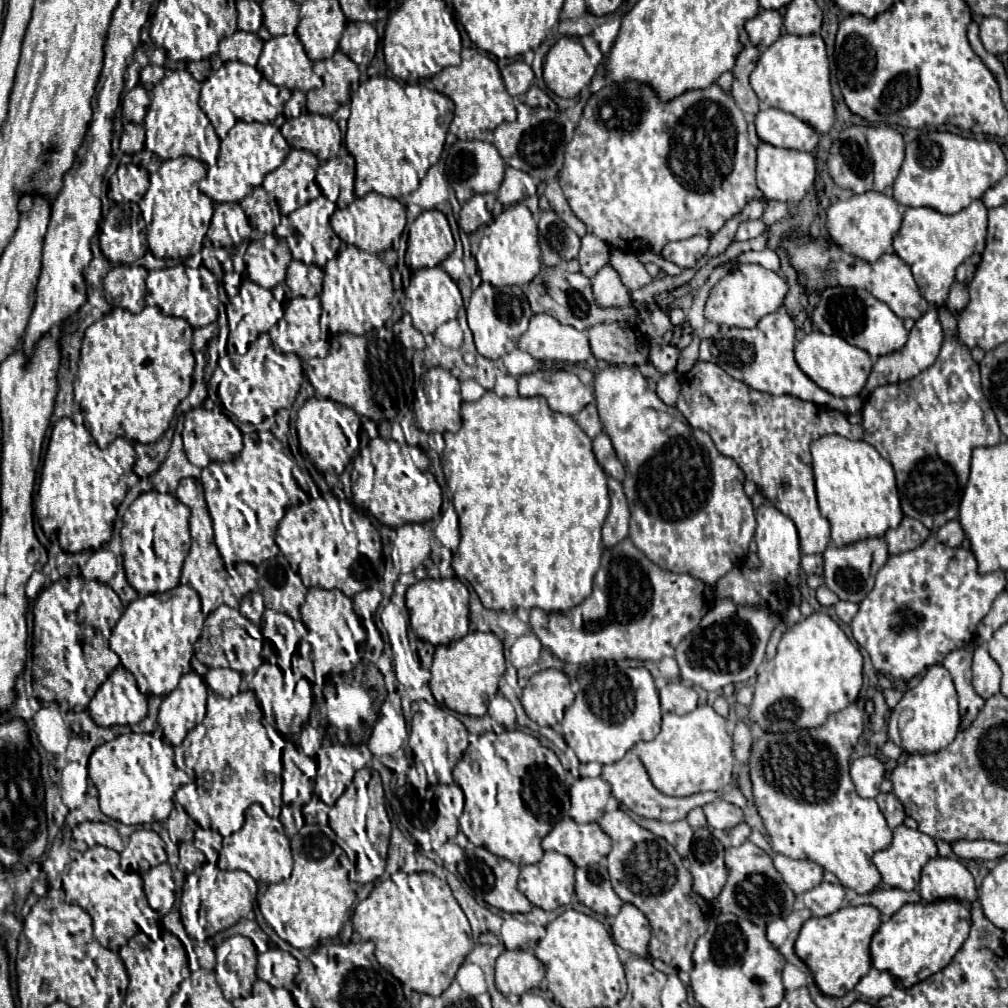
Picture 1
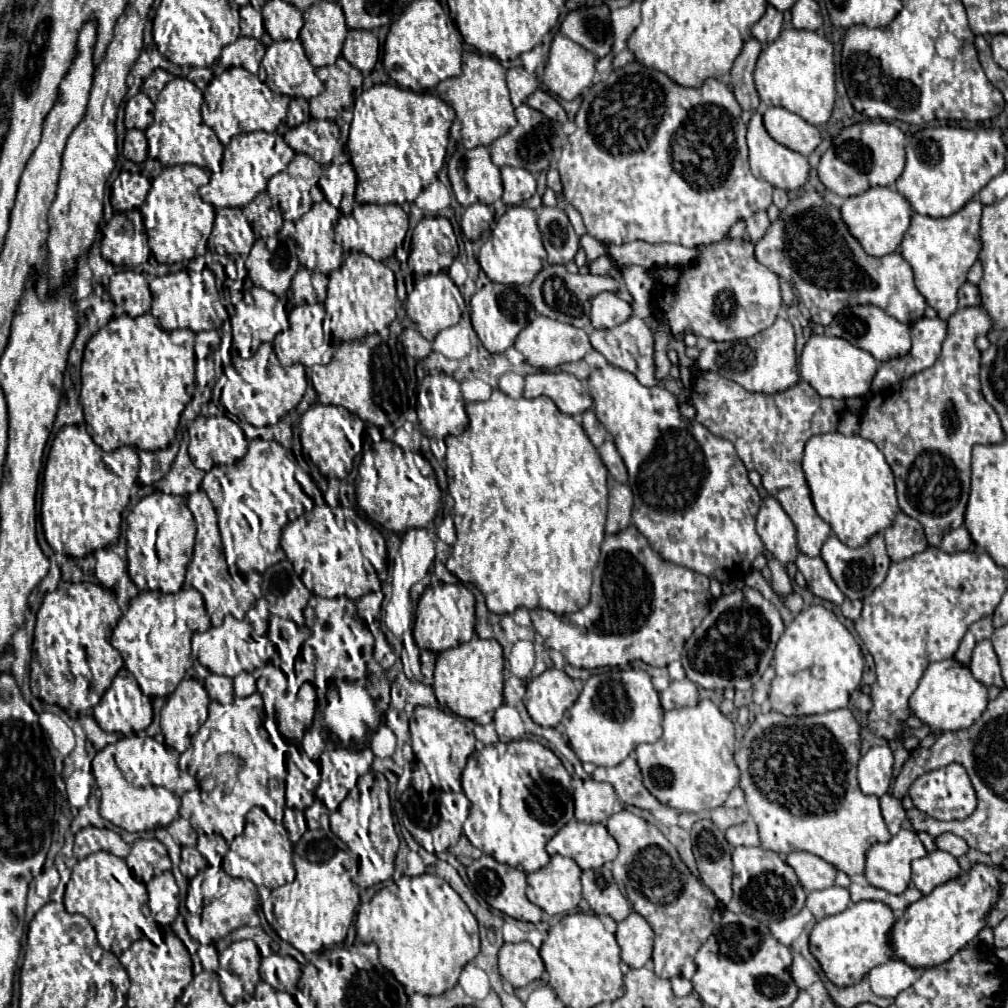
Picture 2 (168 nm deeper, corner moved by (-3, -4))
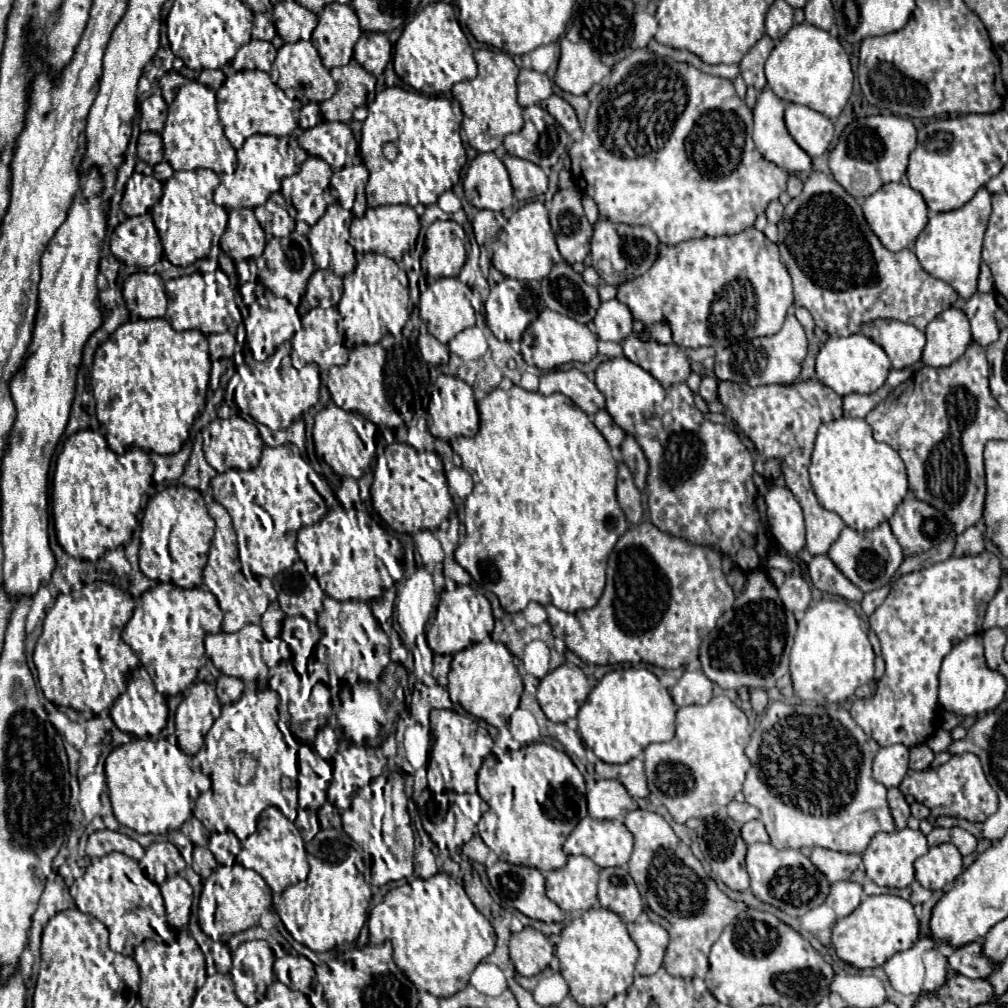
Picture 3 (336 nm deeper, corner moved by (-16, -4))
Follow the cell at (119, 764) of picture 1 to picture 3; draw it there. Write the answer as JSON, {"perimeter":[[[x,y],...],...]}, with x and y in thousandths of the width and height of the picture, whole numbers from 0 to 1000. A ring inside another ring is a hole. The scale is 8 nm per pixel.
{"perimeter":[[[131,733],[129,737],[115,741],[105,751],[104,770],[115,813],[121,818],[125,818],[137,826],[153,826],[153,828],[165,828],[167,824],[179,822],[181,816],[190,811],[192,795],[197,788],[209,782],[209,774],[200,767],[193,749],[191,751],[185,749],[183,745],[177,743],[177,739],[167,737],[165,733],[155,733],[155,735],[153,733]]]}

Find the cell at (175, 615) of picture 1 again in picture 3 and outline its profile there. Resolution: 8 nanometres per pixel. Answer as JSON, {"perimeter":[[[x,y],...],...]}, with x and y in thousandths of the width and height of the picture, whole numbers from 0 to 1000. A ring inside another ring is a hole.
{"perimeter":[[[159,578],[139,592],[131,614],[121,626],[121,634],[137,650],[157,688],[167,691],[179,689],[192,678],[196,662],[202,660],[202,632],[219,626],[221,612],[208,586],[200,582],[179,584],[171,578]]]}

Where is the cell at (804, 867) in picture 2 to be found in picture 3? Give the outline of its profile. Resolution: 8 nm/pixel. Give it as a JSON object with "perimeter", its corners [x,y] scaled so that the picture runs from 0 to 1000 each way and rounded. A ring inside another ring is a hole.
{"perimeter":[[[808,840],[806,846],[804,846],[804,854],[810,858],[810,862],[813,866],[817,866],[817,870],[823,876],[831,876],[831,874],[841,874],[843,872],[843,868],[853,858],[855,850],[853,848],[831,846],[831,844],[815,842],[815,840]]]}

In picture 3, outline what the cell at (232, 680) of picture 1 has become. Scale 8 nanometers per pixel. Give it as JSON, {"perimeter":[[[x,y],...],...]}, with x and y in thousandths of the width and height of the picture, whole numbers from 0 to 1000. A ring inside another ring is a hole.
{"perimeter":[[[218,670],[216,672],[216,680],[214,680],[214,688],[218,697],[230,697],[236,695],[238,689],[242,686],[242,676],[236,672],[228,672],[228,670]]]}

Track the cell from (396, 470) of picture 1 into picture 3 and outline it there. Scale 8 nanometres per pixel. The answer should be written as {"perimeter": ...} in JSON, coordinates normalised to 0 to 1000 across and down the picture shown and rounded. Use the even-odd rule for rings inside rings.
{"perimeter":[[[418,415],[413,422],[413,426],[421,432],[421,447],[429,448],[411,447],[411,445],[405,441],[405,434],[404,439],[391,439],[391,441],[385,441],[382,447],[374,453],[374,459],[370,468],[371,476],[367,483],[368,497],[371,499],[371,505],[373,505],[375,511],[381,515],[381,519],[383,519],[386,524],[391,525],[391,527],[395,527],[395,529],[405,529],[405,531],[413,531],[413,529],[419,527],[419,525],[431,527],[431,525],[444,513],[446,505],[450,503],[448,493],[446,493],[446,489],[444,489],[441,471],[441,467],[444,468],[450,464],[448,457],[450,448],[446,440],[441,438],[441,450],[438,452],[438,456],[433,449],[430,449],[433,448],[432,439],[434,436],[426,429],[423,417]],[[415,459],[417,459],[417,463],[415,463]],[[425,461],[427,461],[429,465],[435,465],[435,463],[437,463],[438,467],[441,467],[440,469],[437,467],[437,469],[433,471],[433,467],[429,467],[429,465],[423,467]]]}

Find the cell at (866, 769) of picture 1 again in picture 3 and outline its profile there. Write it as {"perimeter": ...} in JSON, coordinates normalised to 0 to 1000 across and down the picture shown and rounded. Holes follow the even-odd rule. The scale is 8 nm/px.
{"perimeter":[[[875,741],[867,751],[867,773],[877,781],[891,781],[901,767],[901,741]]]}

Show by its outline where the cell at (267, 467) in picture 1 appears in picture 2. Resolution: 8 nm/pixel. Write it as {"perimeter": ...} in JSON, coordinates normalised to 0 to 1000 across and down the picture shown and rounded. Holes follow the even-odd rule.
{"perimeter":[[[251,436],[241,456],[241,464],[213,461],[203,469],[199,479],[199,485],[209,495],[217,513],[227,568],[238,571],[247,566],[261,568],[265,563],[283,555],[278,535],[279,525],[288,517],[289,495],[299,499],[303,507],[322,499],[319,488],[309,472],[288,455],[288,449],[275,438]]]}

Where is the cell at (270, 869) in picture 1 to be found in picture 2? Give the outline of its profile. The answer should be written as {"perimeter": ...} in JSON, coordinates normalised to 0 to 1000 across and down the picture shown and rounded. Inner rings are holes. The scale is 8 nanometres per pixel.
{"perimeter":[[[251,801],[243,813],[243,824],[231,832],[223,848],[222,864],[229,870],[247,872],[253,878],[263,878],[265,882],[279,880],[293,872],[291,862],[291,838],[286,825],[279,816],[274,816],[259,803]]]}

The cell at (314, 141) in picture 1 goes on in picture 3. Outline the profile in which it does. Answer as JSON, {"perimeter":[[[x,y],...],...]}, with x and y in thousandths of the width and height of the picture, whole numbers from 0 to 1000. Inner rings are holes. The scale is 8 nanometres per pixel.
{"perimeter":[[[321,120],[310,128],[304,128],[296,136],[298,146],[308,154],[321,158],[330,170],[343,164],[358,163],[355,141],[341,122]]]}

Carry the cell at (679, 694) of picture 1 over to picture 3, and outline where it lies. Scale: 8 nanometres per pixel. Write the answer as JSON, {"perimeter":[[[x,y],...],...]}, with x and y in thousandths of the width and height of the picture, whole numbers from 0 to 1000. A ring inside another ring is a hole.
{"perimeter":[[[681,666],[665,684],[665,689],[673,701],[700,699],[706,693],[706,676],[696,666]]]}

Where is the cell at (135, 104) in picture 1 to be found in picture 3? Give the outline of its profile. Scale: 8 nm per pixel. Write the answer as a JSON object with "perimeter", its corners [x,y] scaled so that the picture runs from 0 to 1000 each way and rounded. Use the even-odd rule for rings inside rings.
{"perimeter":[[[151,94],[139,102],[139,130],[159,132],[165,120],[165,100],[159,94]]]}

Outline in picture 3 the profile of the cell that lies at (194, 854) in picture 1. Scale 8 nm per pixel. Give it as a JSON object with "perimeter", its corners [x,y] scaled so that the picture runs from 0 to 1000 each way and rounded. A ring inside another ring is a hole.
{"perimeter":[[[192,840],[190,861],[200,872],[205,872],[215,858],[212,848],[205,840]]]}

